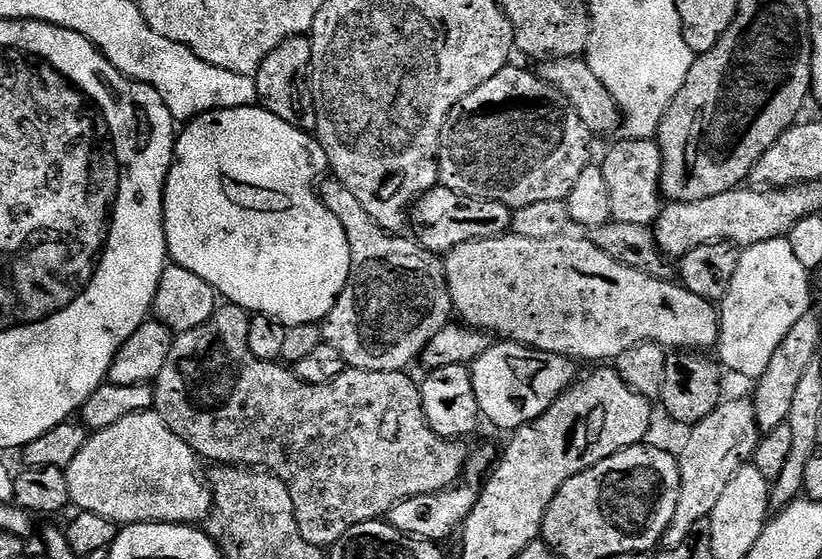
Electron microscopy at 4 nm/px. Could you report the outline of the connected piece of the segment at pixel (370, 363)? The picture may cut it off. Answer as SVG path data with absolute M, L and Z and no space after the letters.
M325 179L319 185L318 195L326 210L342 222L346 242L350 242L350 278L346 278L346 286L342 294L338 294L338 302L334 302L330 314L322 321L323 339L334 345L349 368L371 372L411 369L411 364L423 357L424 347L430 338L434 338L434 334L446 327L454 316L443 259L435 252L427 252L415 239L407 240L407 235L393 234L378 227L370 214L362 210L358 198L354 198L340 180Z

